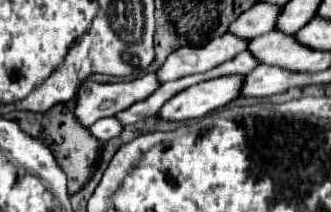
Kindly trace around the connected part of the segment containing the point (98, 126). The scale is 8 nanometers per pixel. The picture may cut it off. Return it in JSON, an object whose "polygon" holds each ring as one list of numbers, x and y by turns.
{"polygon":[[101,118,93,126,89,126,89,134,93,138,97,138,99,142,107,142,107,140,115,138,117,134,121,134,121,130,123,130,123,126,115,118]]}

